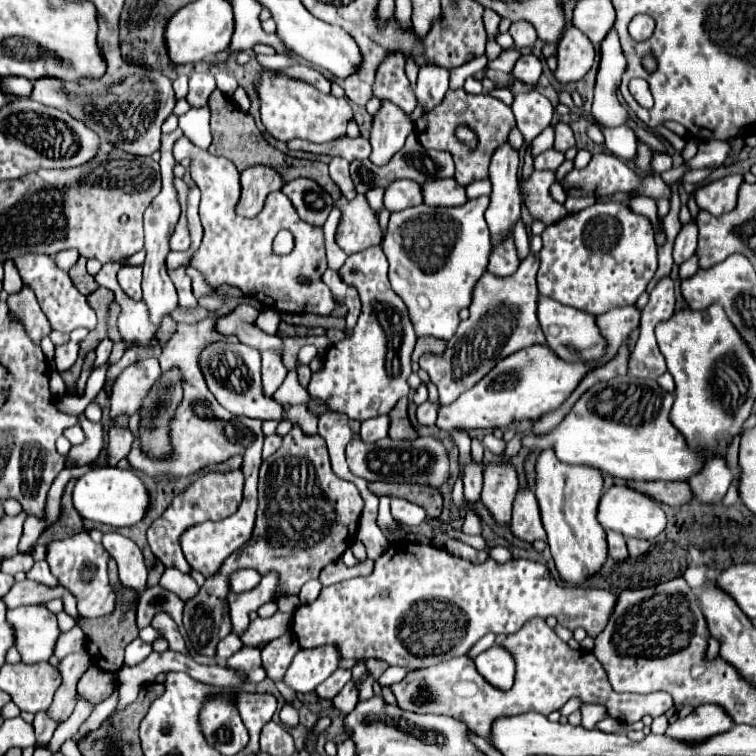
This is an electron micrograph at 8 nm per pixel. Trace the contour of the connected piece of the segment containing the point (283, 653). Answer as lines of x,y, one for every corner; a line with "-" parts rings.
292,633
266,643
262,649
262,665
268,673
268,677
274,681
282,679
294,659
294,655
296,655
296,639

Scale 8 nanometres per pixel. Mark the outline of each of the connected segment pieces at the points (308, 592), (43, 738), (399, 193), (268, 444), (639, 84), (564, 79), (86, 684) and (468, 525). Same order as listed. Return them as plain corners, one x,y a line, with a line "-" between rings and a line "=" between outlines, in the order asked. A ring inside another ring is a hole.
314,579
314,581
304,583
304,587
302,587
302,591
300,591
298,597
300,597
302,603
310,603
310,601
314,601
320,595
320,591
322,591
322,585
320,585
318,579
=
40,711
36,713
36,719
34,719
34,731
36,731
36,743
40,745
48,745
50,739
52,739
52,733
56,731
56,727
60,725
56,719
52,719
48,715
48,711
=
398,179
386,187
384,193
384,209
392,211
402,211
406,207
414,207
422,203
422,193
420,185
410,181
410,179
=
268,435
266,439
264,439
264,451
262,451
262,459
266,459
266,457
270,457
278,447
280,447
280,443
282,443
282,437
278,437
278,435
=
632,79
630,81
630,93
632,97
644,107
644,109
652,109
654,99
650,95
650,89
648,89
648,83
644,79
=
568,27
560,45
558,45
558,67
554,77
558,83
566,85
572,81
580,81
594,63
594,47
582,35
582,31
=
90,667
78,681
78,691
84,699
90,699
92,703
100,703
112,693
112,673
100,671
98,667
=
466,508
466,516
464,518
461,531
468,535
481,535
482,534
482,522
479,517
472,513
469,508

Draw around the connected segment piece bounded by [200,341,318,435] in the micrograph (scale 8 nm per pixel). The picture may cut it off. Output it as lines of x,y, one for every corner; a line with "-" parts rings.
226,341
212,343
206,347
200,355
200,367
204,373
204,379
212,391
212,395
218,399
218,403
228,409
234,415
246,415
260,421
290,421
292,425
298,425
304,435
316,435
316,423
318,419
308,413
306,405
298,405
292,409
284,409
280,403
274,401
274,397
268,397
262,389
262,375
260,375
260,353
246,345
232,345

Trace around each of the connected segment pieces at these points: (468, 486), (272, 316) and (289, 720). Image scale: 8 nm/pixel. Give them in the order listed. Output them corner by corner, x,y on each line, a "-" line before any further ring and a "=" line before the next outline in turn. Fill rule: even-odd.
470,463
464,471
464,497
470,503
476,503
482,493
482,467
476,463
=
266,309
258,315
256,319
256,327
268,334
276,334
278,330
278,323
280,323
280,313
274,309
=
286,703
280,711
280,723
284,727
296,727
298,725
298,711
294,709
292,703

